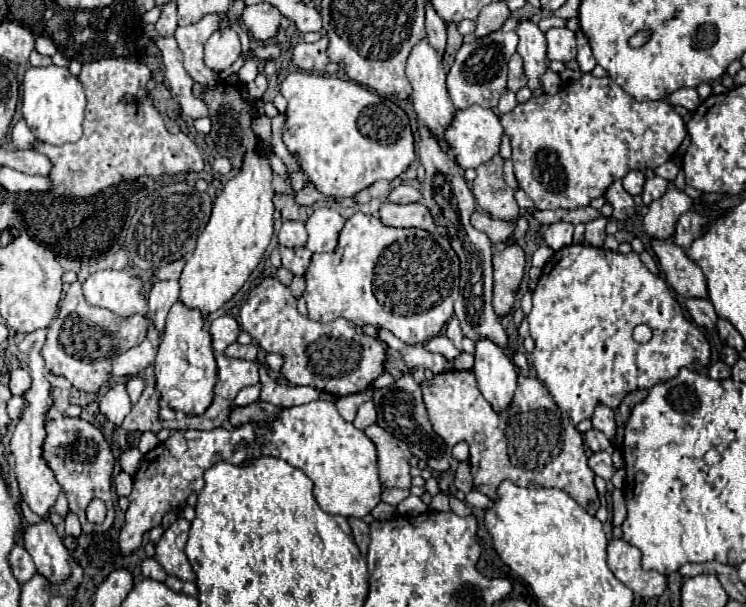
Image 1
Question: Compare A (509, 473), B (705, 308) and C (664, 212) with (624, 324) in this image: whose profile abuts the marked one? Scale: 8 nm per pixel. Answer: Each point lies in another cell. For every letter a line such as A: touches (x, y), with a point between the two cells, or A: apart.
A: touches (554, 399)
B: touches (694, 323)
C: apart

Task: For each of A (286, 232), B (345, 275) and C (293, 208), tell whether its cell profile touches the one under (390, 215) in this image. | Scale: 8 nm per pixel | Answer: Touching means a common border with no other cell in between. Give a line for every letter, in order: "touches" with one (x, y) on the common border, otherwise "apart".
A: apart
B: touches (403, 227)
C: apart

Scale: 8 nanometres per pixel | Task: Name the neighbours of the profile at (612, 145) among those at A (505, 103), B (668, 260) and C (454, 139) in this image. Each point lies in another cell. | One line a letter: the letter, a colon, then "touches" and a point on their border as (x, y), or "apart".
A: touches (511, 109)
B: apart
C: touches (501, 125)

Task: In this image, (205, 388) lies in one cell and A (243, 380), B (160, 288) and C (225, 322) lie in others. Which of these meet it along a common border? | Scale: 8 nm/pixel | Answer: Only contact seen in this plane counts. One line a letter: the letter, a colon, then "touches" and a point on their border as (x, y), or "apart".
A: touches (215, 373)
B: touches (168, 314)
C: touches (211, 340)

